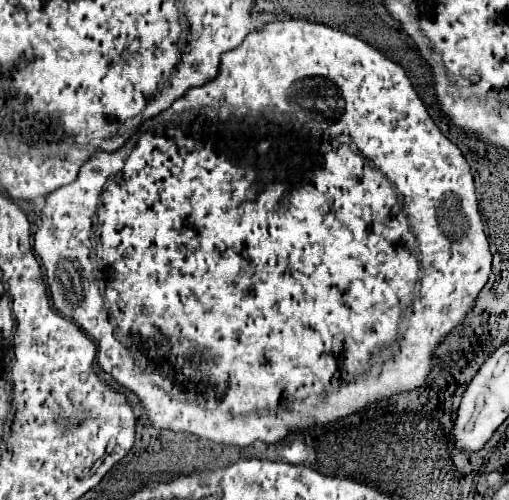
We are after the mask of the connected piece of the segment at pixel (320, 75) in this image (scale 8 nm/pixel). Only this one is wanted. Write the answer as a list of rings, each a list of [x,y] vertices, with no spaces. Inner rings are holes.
[[[288,19],[288,21],[274,21],[274,23],[266,23],[266,25],[264,25],[264,27],[262,27],[262,29],[260,29],[260,31],[252,31],[252,33],[248,33],[248,35],[246,35],[246,39],[244,39],[244,43],[242,43],[242,45],[238,45],[238,47],[236,47],[236,49],[232,49],[232,51],[226,51],[226,53],[224,53],[224,55],[222,55],[222,59],[220,59],[220,71],[218,71],[218,77],[216,77],[216,79],[212,79],[212,81],[208,81],[208,83],[204,83],[204,85],[198,85],[198,87],[192,87],[192,89],[188,89],[188,91],[186,91],[186,93],[184,93],[184,95],[182,95],[182,97],[180,97],[180,99],[176,99],[176,101],[174,101],[174,103],[172,103],[172,107],[170,107],[170,109],[168,109],[168,111],[162,111],[162,113],[160,113],[160,115],[156,115],[156,117],[152,117],[152,119],[148,119],[148,121],[144,121],[144,123],[142,123],[142,127],[140,127],[140,129],[138,129],[138,133],[136,133],[136,135],[134,135],[134,137],[132,137],[132,143],[134,143],[134,147],[132,147],[132,153],[130,153],[130,155],[128,155],[128,159],[126,159],[126,153],[122,153],[122,151],[116,151],[116,153],[106,153],[106,151],[96,151],[96,153],[94,153],[94,155],[92,155],[92,157],[90,157],[90,159],[88,159],[88,161],[86,161],[86,163],[84,163],[84,165],[82,165],[82,167],[80,167],[80,173],[78,173],[78,177],[76,177],[76,181],[74,181],[74,183],[70,183],[70,185],[64,185],[64,187],[60,187],[60,189],[56,189],[56,191],[52,191],[52,193],[48,193],[48,195],[46,195],[46,199],[44,199],[44,207],[42,207],[42,215],[40,215],[40,219],[42,219],[42,225],[40,225],[40,227],[38,227],[38,231],[36,231],[36,235],[34,235],[34,251],[36,251],[36,255],[38,255],[38,257],[40,257],[40,259],[42,259],[42,264],[43,264],[43,266],[44,266],[44,268],[45,268],[45,271],[46,271],[46,276],[47,276],[47,280],[46,280],[46,281],[47,281],[47,284],[48,284],[48,285],[50,285],[50,295],[52,295],[52,301],[54,301],[54,307],[56,307],[56,309],[58,309],[58,311],[60,311],[60,313],[62,313],[62,315],[64,315],[64,317],[66,317],[66,319],[72,319],[72,321],[74,321],[74,323],[78,323],[78,327],[82,327],[82,331],[84,331],[84,333],[88,333],[88,335],[90,335],[90,337],[92,337],[92,339],[94,339],[94,341],[96,341],[96,345],[98,345],[98,355],[96,355],[96,361],[98,361],[98,365],[100,365],[100,369],[102,369],[102,371],[104,371],[104,373],[108,373],[108,375],[110,375],[110,377],[112,377],[112,379],[114,379],[114,381],[116,381],[116,383],[118,383],[118,385],[122,385],[122,387],[124,387],[124,389],[128,389],[128,391],[132,391],[132,393],[134,393],[134,395],[138,395],[138,399],[140,399],[140,405],[142,405],[142,407],[144,407],[144,411],[146,411],[146,417],[148,417],[148,419],[150,419],[150,423],[152,423],[152,425],[154,425],[154,427],[160,427],[160,429],[170,429],[170,431],[186,431],[186,433],[192,433],[192,435],[196,435],[196,437],[200,437],[200,439],[208,439],[208,441],[214,441],[214,443],[222,443],[222,445],[236,445],[236,447],[244,447],[244,445],[252,445],[252,444],[253,444],[253,443],[254,443],[254,442],[256,442],[256,441],[262,441],[262,442],[264,442],[264,443],[267,443],[267,444],[274,444],[274,443],[280,443],[280,441],[282,441],[282,439],[284,439],[284,437],[286,437],[286,435],[288,435],[288,433],[294,433],[294,431],[298,431],[298,429],[300,429],[300,431],[306,431],[306,430],[310,430],[310,429],[311,429],[311,428],[312,428],[312,427],[313,427],[313,426],[316,426],[316,425],[317,425],[317,426],[324,426],[324,425],[326,425],[326,423],[330,423],[330,421],[332,421],[332,423],[334,423],[334,422],[337,422],[337,421],[340,421],[340,420],[342,420],[342,419],[344,419],[344,417],[348,417],[348,415],[352,415],[352,413],[358,413],[358,411],[362,411],[362,409],[364,409],[364,407],[366,407],[366,405],[370,405],[370,403],[378,403],[378,401],[380,401],[380,399],[388,399],[388,397],[392,397],[392,395],[394,395],[394,393],[406,393],[406,391],[412,391],[412,389],[418,389],[418,387],[422,387],[422,385],[424,385],[424,381],[426,381],[426,377],[428,377],[428,375],[430,375],[430,369],[432,369],[432,355],[434,355],[434,349],[436,349],[436,347],[438,347],[438,345],[440,345],[440,343],[442,343],[442,341],[444,341],[444,337],[442,337],[442,335],[448,335],[448,333],[450,333],[450,331],[452,331],[452,327],[454,327],[454,329],[456,329],[456,327],[460,327],[460,325],[462,325],[462,321],[464,321],[464,317],[466,317],[466,315],[468,315],[468,311],[470,311],[470,309],[472,309],[472,307],[474,307],[474,303],[476,303],[476,297],[478,297],[478,293],[480,293],[480,291],[482,291],[482,287],[484,287],[484,285],[486,285],[486,281],[488,281],[488,277],[490,277],[490,269],[492,269],[492,253],[490,253],[490,247],[488,247],[488,239],[486,239],[486,233],[484,233],[484,225],[482,225],[482,217],[480,217],[480,213],[478,213],[478,199],[476,199],[476,191],[474,191],[474,179],[472,179],[472,171],[470,171],[470,165],[468,165],[468,161],[466,161],[466,159],[464,159],[464,155],[462,155],[462,151],[460,151],[460,149],[458,149],[458,147],[456,147],[456,145],[454,145],[454,143],[452,143],[452,141],[450,141],[450,139],[448,139],[448,137],[444,137],[444,135],[442,135],[442,133],[440,133],[440,129],[438,129],[438,127],[436,127],[436,125],[434,125],[434,121],[432,121],[432,119],[430,119],[430,115],[428,115],[428,111],[426,111],[426,107],[424,107],[424,103],[422,103],[422,101],[420,101],[420,99],[418,99],[418,95],[416,95],[416,91],[414,91],[414,89],[412,89],[412,85],[410,85],[410,81],[408,81],[408,77],[406,77],[406,73],[404,73],[404,69],[402,69],[402,67],[400,67],[400,65],[396,65],[396,63],[392,63],[392,61],[390,61],[390,59],[388,59],[388,57],[384,57],[384,55],[382,55],[382,53],[380,53],[380,51],[378,51],[378,49],[374,49],[374,47],[370,47],[370,45],[368,45],[368,43],[364,43],[364,41],[360,41],[360,39],[356,39],[356,37],[354,37],[354,35],[348,35],[348,33],[342,33],[342,31],[338,31],[338,29],[332,29],[332,27],[326,27],[326,25],[322,25],[322,23],[310,23],[310,21],[304,21],[304,19]],[[220,105],[236,105],[236,107],[240,107],[240,105],[246,105],[246,107],[250,107],[250,109],[260,109],[260,107],[280,107],[280,109],[284,109],[284,107],[286,107],[286,111],[262,111],[262,113],[260,113],[260,117],[236,117],[236,109],[234,109],[234,107],[220,107]],[[322,115],[324,115],[324,117],[328,117],[328,119],[330,119],[330,121],[334,121],[334,119],[346,119],[346,121],[348,121],[348,135],[350,135],[350,137],[352,137],[352,141],[354,141],[354,145],[356,145],[356,147],[358,147],[358,151],[360,151],[360,153],[362,153],[362,155],[356,155],[356,153],[354,153],[354,151],[352,151],[352,149],[350,149],[350,145],[348,145],[348,143],[340,143],[340,141],[336,141],[336,139],[334,139],[334,131],[332,131],[332,129],[330,129],[330,127],[328,127],[328,123],[324,123],[324,121],[322,121]],[[364,155],[366,155],[366,157],[368,157],[368,159],[370,159],[370,161],[374,161],[374,165],[376,165],[376,167],[378,167],[378,169],[380,169],[380,171],[382,171],[382,173],[384,173],[384,175],[386,175],[386,177],[388,177],[388,179],[390,179],[390,181],[392,181],[392,183],[394,183],[394,185],[396,185],[396,191],[398,191],[398,195],[400,195],[400,197],[402,197],[402,199],[404,199],[404,205],[402,205],[402,203],[400,203],[400,197],[398,197],[398,195],[396,195],[396,191],[394,191],[394,187],[392,187],[392,183],[388,183],[388,179],[384,179],[384,175],[380,175],[380,171],[376,171],[376,167],[372,167],[372,163],[368,163],[368,159],[364,159]],[[120,169],[122,169],[122,179],[120,179],[120,181],[108,181],[108,177],[110,177],[110,175],[114,175],[114,173],[118,173],[118,171],[120,171]],[[94,213],[96,213],[96,217],[98,217],[98,231],[96,231],[96,237],[98,237],[98,243],[96,243],[96,249],[98,249],[98,251],[94,251],[94,279],[96,279],[96,281],[98,281],[98,287],[100,287],[100,291],[98,291],[98,287],[96,287],[96,285],[94,285],[94,279],[92,279],[92,275],[90,275],[90,271],[92,271],[92,267],[90,267],[90,263],[88,263],[88,251],[90,251],[90,249],[88,249],[88,247],[84,247],[84,245],[90,245],[90,243],[84,243],[84,241],[88,241],[88,237],[90,237],[90,231],[92,231],[92,217],[94,217]],[[408,221],[410,221],[410,227],[412,227],[412,233],[414,233],[414,235],[416,235],[416,239],[418,239],[418,241],[420,241],[420,250],[419,250],[419,246],[418,246],[418,247],[417,247],[417,248],[416,248],[416,249],[415,249],[415,250],[412,250],[412,247],[416,247],[416,239],[412,239],[412,233],[410,233],[410,227],[408,227]],[[148,231],[156,231],[156,257],[154,257],[154,259],[150,259],[150,261],[148,261],[148,259],[146,259],[146,243],[148,243]],[[84,263],[86,263],[86,267],[88,267],[88,273],[82,273],[82,265],[84,265]],[[400,296],[403,296],[403,304],[404,304],[404,305],[405,305],[405,304],[410,304],[410,307],[411,307],[411,309],[410,309],[410,310],[411,310],[411,311],[412,311],[412,315],[410,315],[410,327],[408,327],[408,331],[406,331],[406,333],[404,333],[404,338],[401,338],[401,340],[400,340],[400,341],[399,341],[399,344],[400,344],[400,348],[399,348],[399,352],[398,352],[398,353],[396,353],[396,354],[391,354],[391,356],[390,356],[390,358],[389,358],[389,359],[388,359],[388,360],[387,360],[387,359],[386,359],[386,361],[385,361],[385,362],[384,362],[384,364],[383,364],[383,366],[382,366],[382,370],[381,370],[381,373],[380,373],[380,375],[378,375],[378,377],[373,377],[373,378],[371,378],[371,377],[370,377],[370,376],[369,376],[369,374],[365,374],[365,375],[364,375],[364,373],[366,373],[366,371],[368,371],[368,365],[370,365],[370,363],[372,363],[372,355],[376,355],[376,353],[382,353],[382,351],[384,351],[384,349],[386,349],[386,347],[390,347],[390,345],[392,345],[392,343],[396,343],[396,341],[398,341],[398,339],[400,339],[400,337],[398,337],[398,325],[400,325],[400,321],[402,321],[402,309],[404,309],[404,307],[400,307]],[[342,377],[346,377],[346,381],[356,381],[356,383],[348,383],[348,385],[339,385],[339,386],[338,386],[338,388],[337,388],[337,389],[334,389],[334,390],[333,390],[333,391],[332,391],[332,406],[331,406],[331,407],[329,407],[329,409],[327,409],[327,410],[326,410],[326,404],[325,404],[325,406],[324,406],[324,405],[323,405],[323,404],[322,404],[322,405],[320,405],[320,404],[319,404],[319,409],[316,409],[316,408],[314,408],[314,407],[316,407],[316,405],[318,405],[318,401],[316,401],[316,397],[314,397],[314,399],[310,399],[310,403],[309,403],[309,400],[308,400],[308,399],[306,399],[306,397],[310,397],[310,395],[322,395],[322,393],[326,393],[326,391],[328,391],[328,389],[330,389],[330,387],[332,387],[332,385],[334,385],[334,383],[336,383],[336,385],[338,385],[338,383],[342,383]],[[210,397],[212,397],[212,399],[214,399],[214,401],[216,401],[216,403],[218,403],[218,407],[220,407],[220,409],[224,409],[224,411],[223,411],[223,412],[213,412],[213,413],[212,413],[212,414],[210,414],[210,415],[209,415],[209,416],[208,416],[208,417],[206,417],[206,405],[202,405],[202,407],[204,407],[204,409],[200,409],[200,411],[204,411],[204,415],[198,415],[198,417],[194,417],[194,415],[192,415],[192,413],[194,413],[194,405],[182,405],[182,403],[180,403],[180,401],[176,401],[176,399],[184,399],[184,403],[204,403],[204,399],[206,399],[206,403],[208,403],[208,401],[210,401]],[[242,413],[258,413],[258,415],[268,415],[268,417],[266,417],[266,419],[268,419],[268,421],[266,421],[266,419],[262,419],[262,423],[224,423],[224,421],[226,421],[226,419],[236,419],[236,417],[242,417]]]

